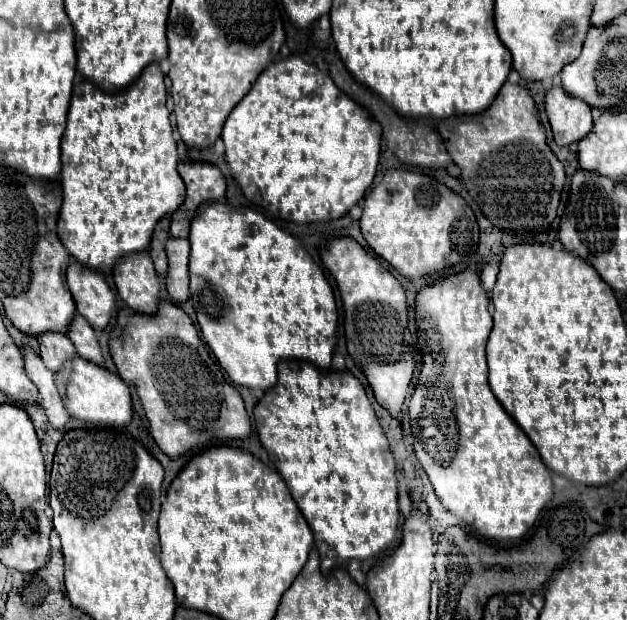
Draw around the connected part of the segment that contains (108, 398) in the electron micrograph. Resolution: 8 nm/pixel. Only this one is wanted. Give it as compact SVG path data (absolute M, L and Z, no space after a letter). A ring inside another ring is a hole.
M79 356L77 360L73 360L73 364L65 364L61 372L65 372L63 404L71 416L95 426L125 426L131 422L131 414L133 414L131 394L127 384L117 374L109 372L103 366L97 368L97 364L89 364Z

